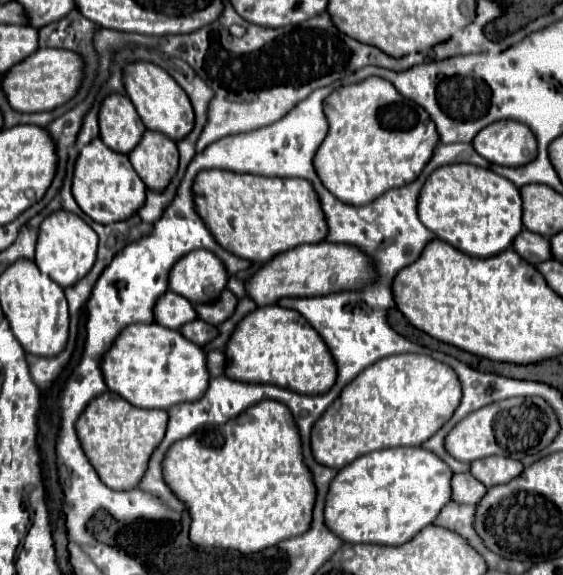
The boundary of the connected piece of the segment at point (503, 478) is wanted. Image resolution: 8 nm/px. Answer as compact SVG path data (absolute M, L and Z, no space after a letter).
M498 455L470 463L470 473L486 487L510 483L510 479L518 477L522 471L524 471L524 465L520 461L514 461L510 457L498 457Z

